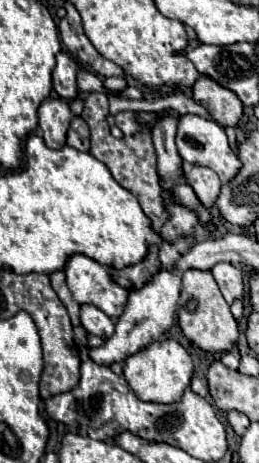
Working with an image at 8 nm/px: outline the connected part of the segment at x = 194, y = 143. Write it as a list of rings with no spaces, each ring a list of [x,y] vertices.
[[[183,115],[179,119],[175,141],[177,141],[177,151],[183,157],[183,161],[187,161],[191,165],[203,165],[203,167],[213,169],[219,175],[221,183],[229,183],[241,169],[241,161],[231,151],[223,127],[219,127],[215,121],[209,121],[201,115]]]

